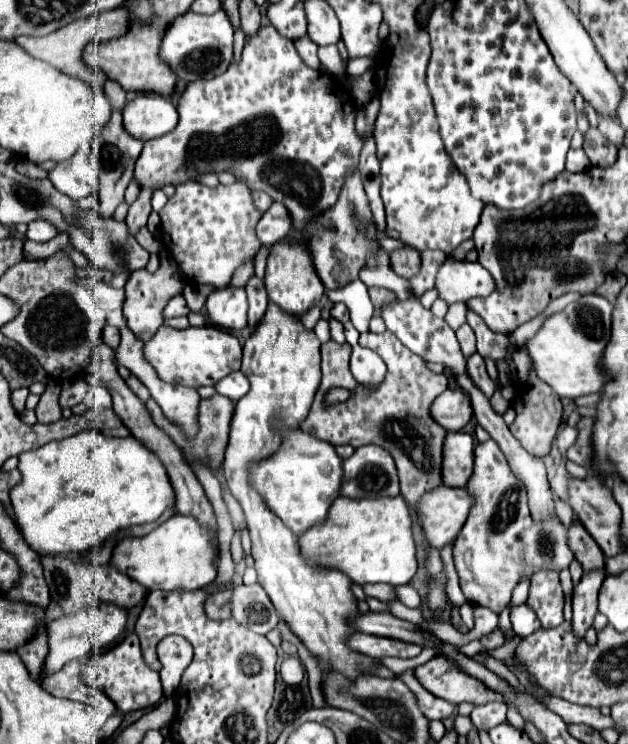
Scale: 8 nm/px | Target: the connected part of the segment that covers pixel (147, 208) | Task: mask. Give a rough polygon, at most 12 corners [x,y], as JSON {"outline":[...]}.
{"outline":[[140,188],[126,224],[132,234],[146,226],[152,188]]}

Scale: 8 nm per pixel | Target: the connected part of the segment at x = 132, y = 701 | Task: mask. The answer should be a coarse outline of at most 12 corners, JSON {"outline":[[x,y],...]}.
{"outline":[[138,636],[92,656],[84,682],[122,714],[162,700]]}

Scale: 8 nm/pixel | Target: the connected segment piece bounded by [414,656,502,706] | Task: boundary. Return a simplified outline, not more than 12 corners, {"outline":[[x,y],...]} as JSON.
{"outline":[[444,656],[414,670],[430,694],[452,704],[502,700]]}

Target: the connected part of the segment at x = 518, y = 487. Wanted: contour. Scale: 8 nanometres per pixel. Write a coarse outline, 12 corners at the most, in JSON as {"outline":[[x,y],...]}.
{"outline":[[494,440],[476,446],[454,544],[468,602],[500,614],[524,576],[570,566]]}

